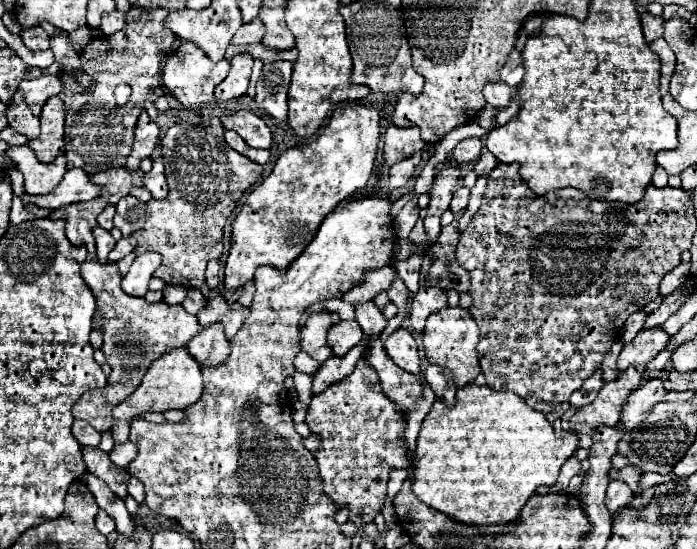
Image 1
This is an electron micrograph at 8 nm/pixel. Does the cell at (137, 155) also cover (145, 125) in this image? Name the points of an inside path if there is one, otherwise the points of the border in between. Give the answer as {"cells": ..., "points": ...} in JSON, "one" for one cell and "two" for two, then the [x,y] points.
{"cells":"one","points":[[148,140]]}

